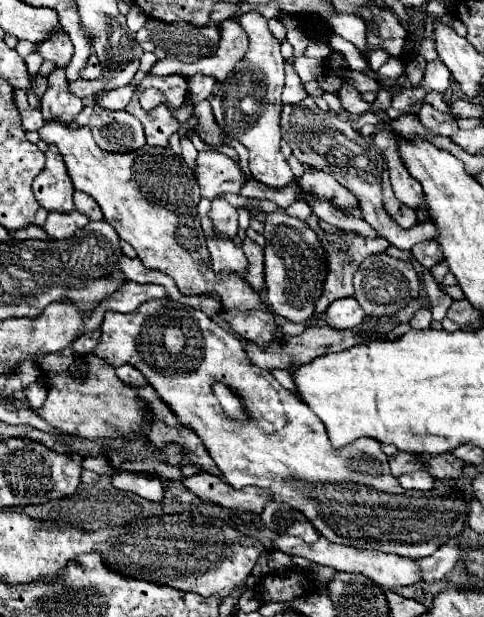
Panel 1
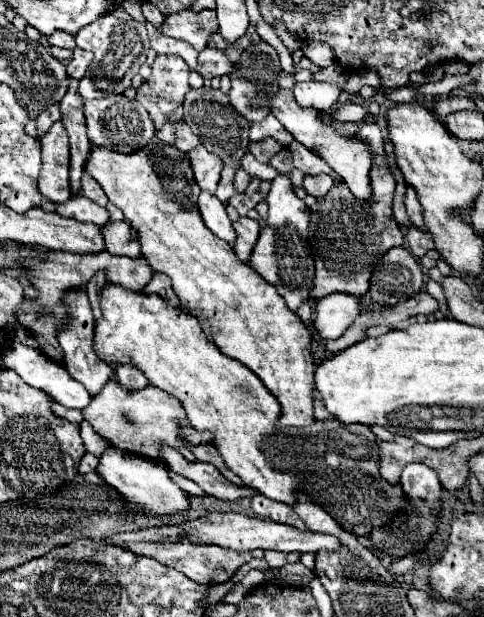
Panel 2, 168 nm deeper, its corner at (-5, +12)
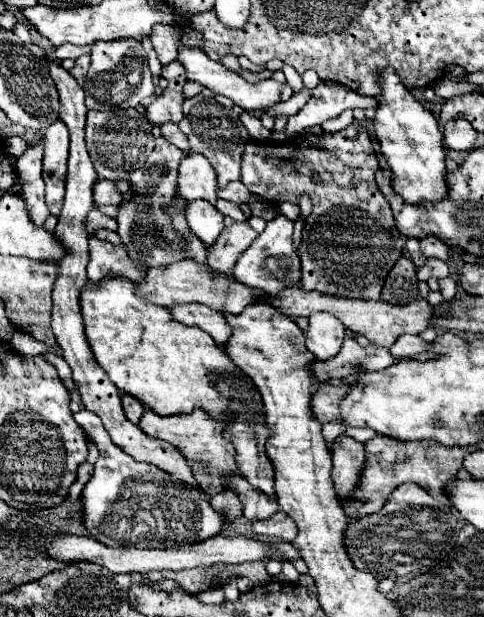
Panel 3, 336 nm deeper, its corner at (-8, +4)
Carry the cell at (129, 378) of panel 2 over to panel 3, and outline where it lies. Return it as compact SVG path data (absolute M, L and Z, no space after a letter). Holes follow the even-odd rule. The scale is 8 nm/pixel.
M121 394L121 400L123 400L123 412L125 412L125 416L127 416L133 424L137 424L139 418L143 416L143 412L145 412L143 404L139 404L139 400L135 400L133 396L127 396L127 394Z

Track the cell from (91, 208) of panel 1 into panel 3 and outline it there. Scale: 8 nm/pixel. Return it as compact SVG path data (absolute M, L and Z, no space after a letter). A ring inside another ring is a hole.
M99 180L95 184L93 198L95 198L95 206L103 206L103 204L119 206L123 202L121 192L117 190L117 184L115 182L109 182L109 180Z

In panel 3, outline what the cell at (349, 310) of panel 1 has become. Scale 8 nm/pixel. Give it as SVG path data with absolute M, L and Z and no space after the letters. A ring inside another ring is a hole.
M319 312L309 318L309 328L305 332L305 346L315 356L315 360L331 360L337 356L345 338L343 324L327 312Z

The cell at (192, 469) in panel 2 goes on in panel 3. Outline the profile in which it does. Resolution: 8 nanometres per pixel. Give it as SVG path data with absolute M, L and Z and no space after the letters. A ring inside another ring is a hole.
M47 58L47 62L49 62L49 74L55 80L55 86L57 86L57 92L59 92L59 102L61 102L59 118L65 122L65 126L69 128L69 134L71 134L71 148L69 148L69 162L67 162L69 164L69 168L67 168L67 194L65 194L63 210L59 214L59 222L57 222L55 232L53 232L55 238L59 238L59 242L65 248L65 256L55 262L59 266L59 274L55 278L53 294L51 294L51 298L53 298L51 326L53 326L57 344L63 350L63 358L67 360L67 364L73 370L73 380L77 384L77 390L79 390L79 394L83 398L85 408L95 412L101 418L101 422L103 422L105 430L109 432L111 440L119 448L123 448L123 452L127 452L133 460L149 462L149 464L161 468L163 472L177 476L181 482L185 482L189 486L195 486L193 472L191 472L191 468L187 468L187 462L183 462L183 456L177 452L177 448L173 448L171 444L167 444L167 442L163 442L159 438L151 438L151 436L143 434L139 430L139 426L131 424L127 420L127 416L123 416L119 390L115 388L115 384L111 384L111 380L107 380L107 374L99 368L99 364L95 364L93 352L91 352L91 348L87 344L85 328L83 328L83 320L81 320L83 316L81 316L81 308L79 308L79 288L87 282L85 268L87 268L87 260L89 260L89 252L87 252L89 234L85 230L85 218L87 218L89 210L93 208L93 184L97 182L97 176L95 176L91 158L89 158L87 148L85 148L85 114L87 114L87 108L83 104L83 88L57 62L53 62L49 58Z

